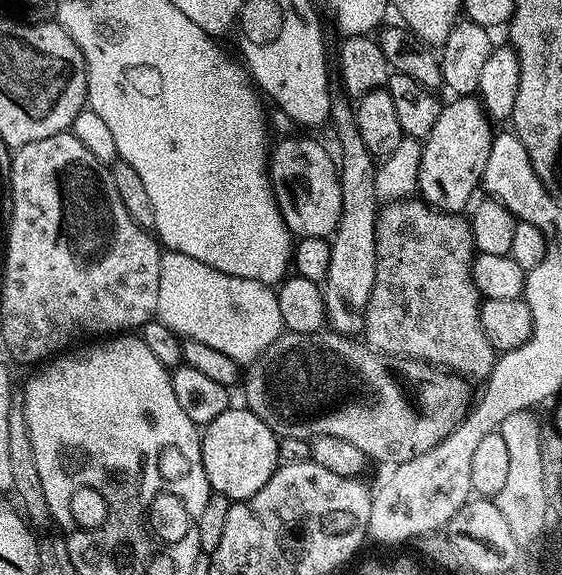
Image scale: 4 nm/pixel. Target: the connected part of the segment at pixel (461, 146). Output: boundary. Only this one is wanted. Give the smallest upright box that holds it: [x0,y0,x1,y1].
[417,97,494,213]

